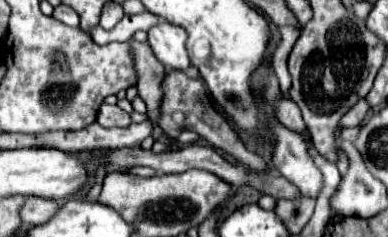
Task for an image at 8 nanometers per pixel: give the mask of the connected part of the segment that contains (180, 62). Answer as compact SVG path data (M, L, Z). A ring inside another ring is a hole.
M160 18L158 24L154 24L148 30L148 44L156 54L156 58L164 64L164 68L186 70L190 66L184 42L186 42L186 30L166 22L164 18Z

